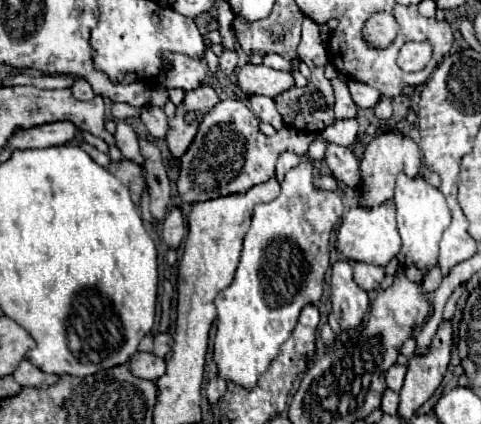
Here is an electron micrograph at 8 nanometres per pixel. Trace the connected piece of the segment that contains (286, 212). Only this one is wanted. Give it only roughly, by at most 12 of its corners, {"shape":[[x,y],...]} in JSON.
{"shape":[[310,161],[254,207],[216,295],[218,375],[254,389],[322,297],[342,201]]}

